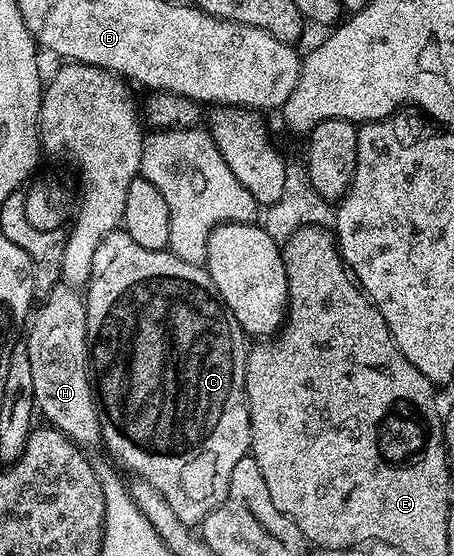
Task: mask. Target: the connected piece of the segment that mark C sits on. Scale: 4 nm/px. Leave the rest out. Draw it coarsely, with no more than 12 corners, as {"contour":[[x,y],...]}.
{"contour":[[94,251],[103,448],[181,523],[252,447],[249,346],[204,265]]}

